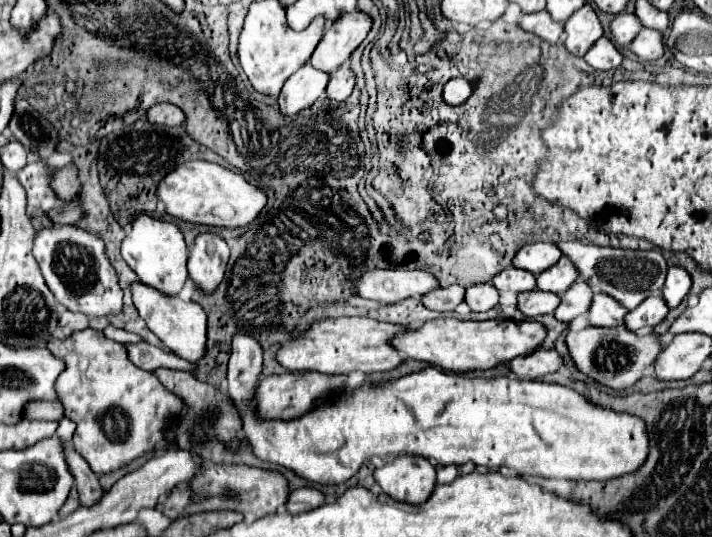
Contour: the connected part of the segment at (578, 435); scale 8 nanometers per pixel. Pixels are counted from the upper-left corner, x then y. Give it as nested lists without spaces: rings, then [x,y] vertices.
[[[236,334],[232,340],[232,356],[228,362],[228,396],[232,398],[234,406],[238,408],[242,422],[244,422],[244,434],[246,440],[252,444],[252,450],[258,458],[266,460],[266,462],[274,462],[280,464],[284,468],[294,470],[300,478],[304,480],[312,480],[318,484],[342,484],[348,478],[352,478],[358,468],[362,466],[366,456],[384,456],[388,452],[402,452],[408,450],[416,456],[424,456],[424,458],[434,458],[438,464],[448,466],[448,464],[466,464],[466,462],[474,462],[476,466],[488,468],[488,470],[500,470],[500,468],[510,468],[514,470],[518,476],[540,476],[540,478],[568,478],[568,480],[612,480],[618,478],[622,474],[630,474],[634,470],[638,470],[648,456],[648,448],[650,448],[650,436],[646,432],[646,422],[640,416],[630,416],[628,412],[614,412],[608,408],[602,408],[594,402],[590,402],[586,396],[578,394],[576,390],[562,386],[562,384],[550,384],[550,382],[542,382],[542,380],[528,380],[528,382],[518,382],[516,378],[466,378],[466,376],[454,376],[454,374],[446,374],[444,370],[438,370],[434,366],[428,366],[420,372],[414,372],[410,376],[404,376],[400,380],[394,382],[384,382],[384,384],[364,384],[360,390],[356,390],[352,396],[338,396],[332,398],[330,402],[324,402],[322,406],[318,406],[316,410],[294,418],[294,420],[258,420],[258,414],[255,410],[255,393],[256,386],[259,381],[259,376],[263,370],[263,349],[260,348],[258,340],[252,336],[244,336],[244,334]]]

